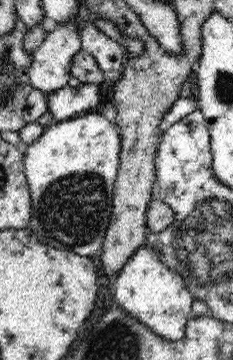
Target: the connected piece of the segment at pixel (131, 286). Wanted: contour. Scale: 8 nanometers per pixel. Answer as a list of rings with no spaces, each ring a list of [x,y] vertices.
[[[149,241],[143,242],[115,277],[115,301],[155,333],[175,341],[185,337],[188,319],[193,316],[193,292],[181,272],[166,265],[163,253]]]

